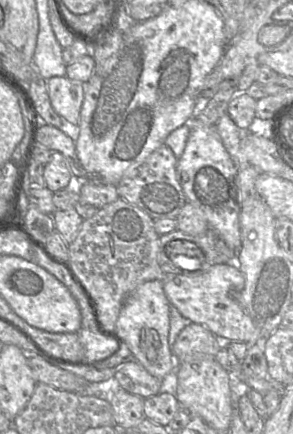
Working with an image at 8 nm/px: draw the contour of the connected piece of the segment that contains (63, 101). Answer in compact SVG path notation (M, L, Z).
M67 76L49 78L46 83L54 110L70 123L78 125L84 98L84 83Z

